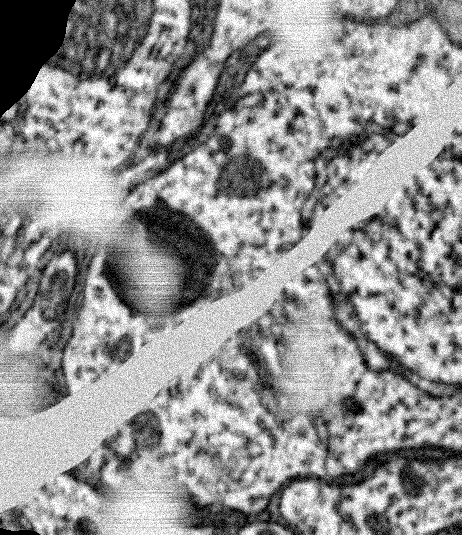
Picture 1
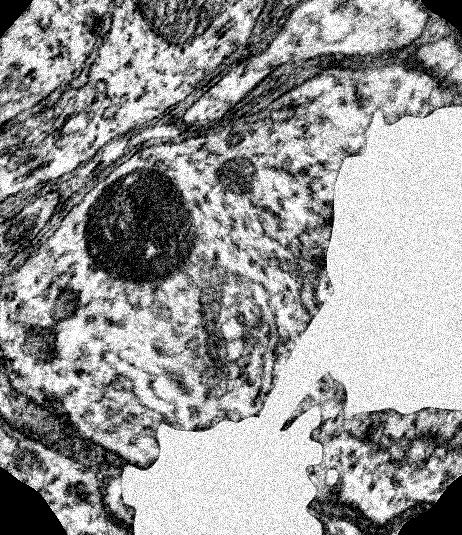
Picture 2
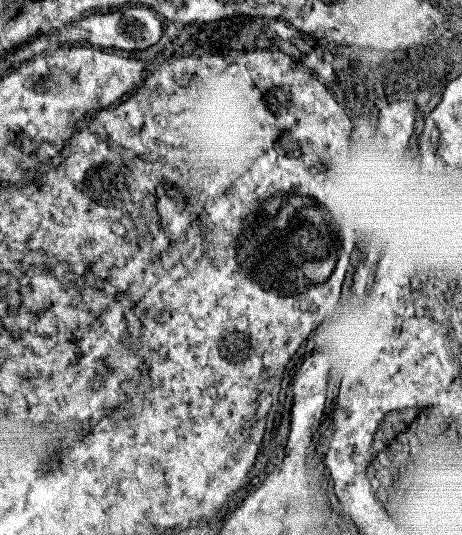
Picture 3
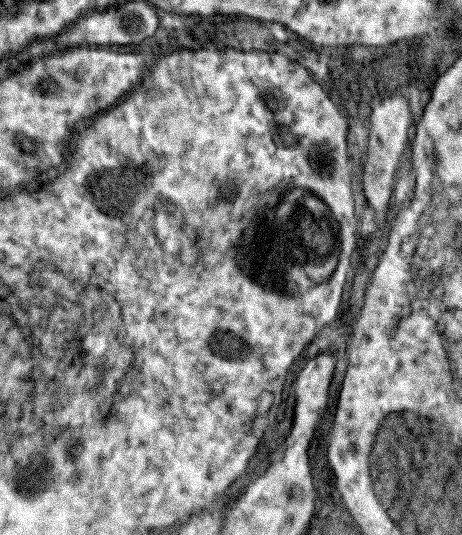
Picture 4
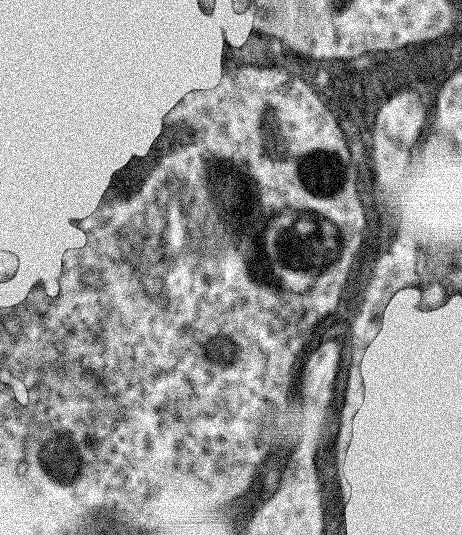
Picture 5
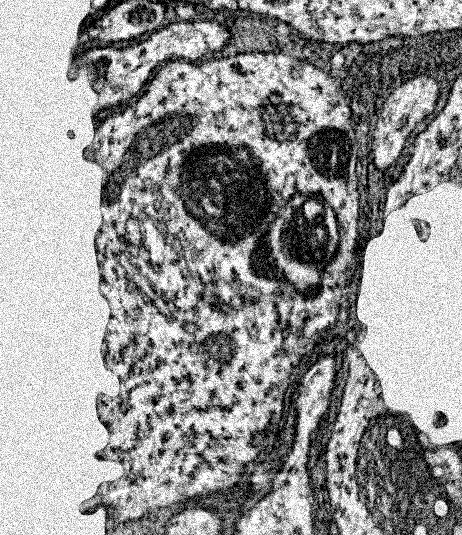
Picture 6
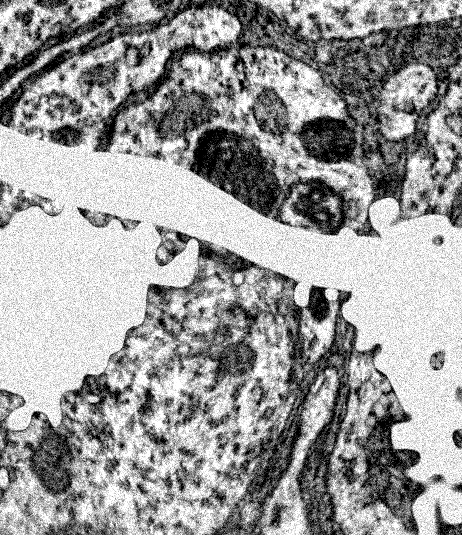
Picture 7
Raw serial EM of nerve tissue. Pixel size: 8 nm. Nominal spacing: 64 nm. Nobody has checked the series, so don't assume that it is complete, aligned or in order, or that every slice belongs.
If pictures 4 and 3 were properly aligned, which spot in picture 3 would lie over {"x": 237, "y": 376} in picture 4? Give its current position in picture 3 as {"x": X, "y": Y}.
{"x": 240, "y": 377}

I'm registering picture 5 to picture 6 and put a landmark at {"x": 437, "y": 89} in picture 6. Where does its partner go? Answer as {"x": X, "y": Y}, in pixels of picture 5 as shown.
{"x": 424, "y": 103}

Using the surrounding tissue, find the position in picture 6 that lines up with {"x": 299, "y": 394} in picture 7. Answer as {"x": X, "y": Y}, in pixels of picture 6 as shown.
{"x": 290, "y": 382}

